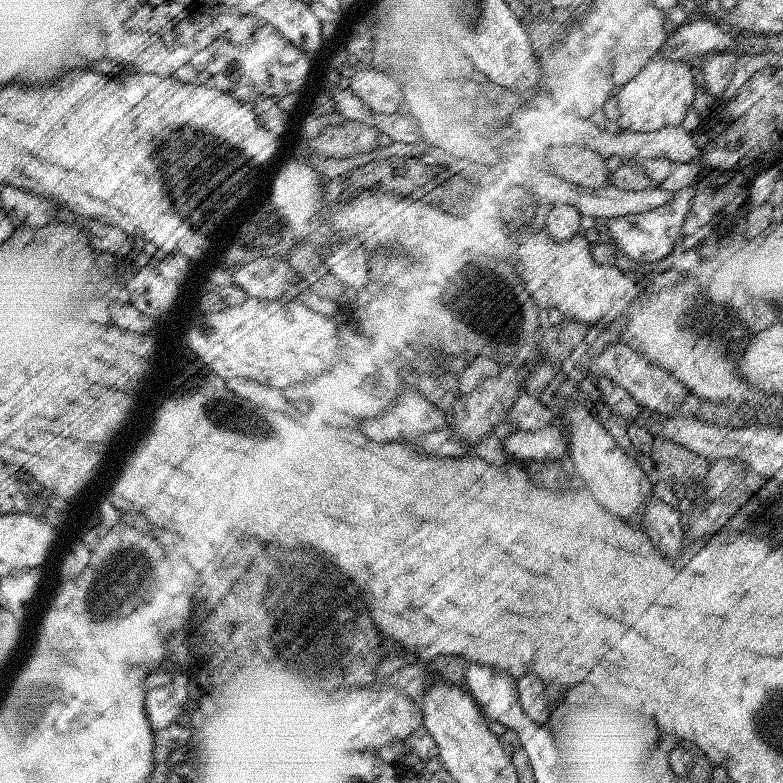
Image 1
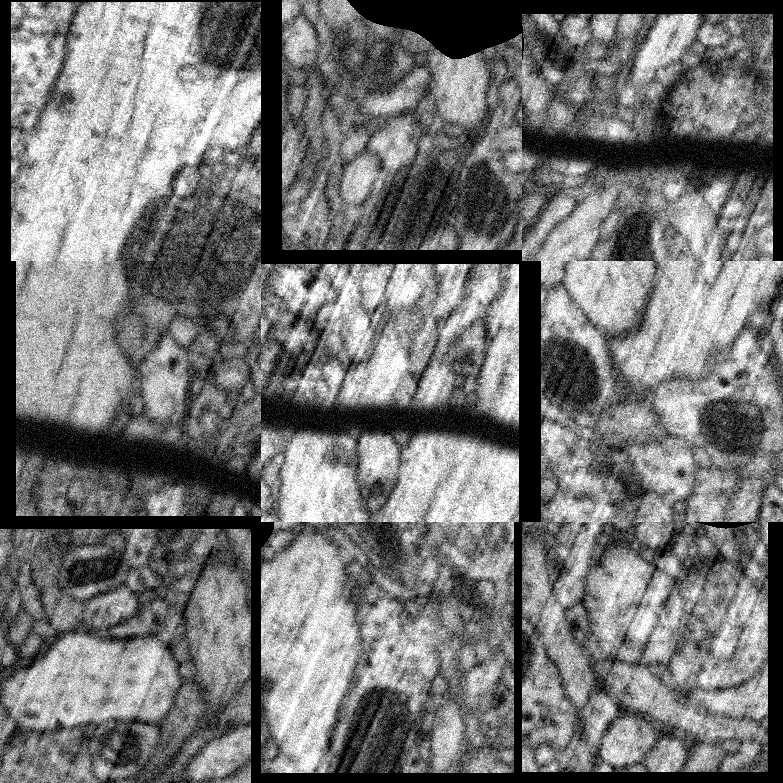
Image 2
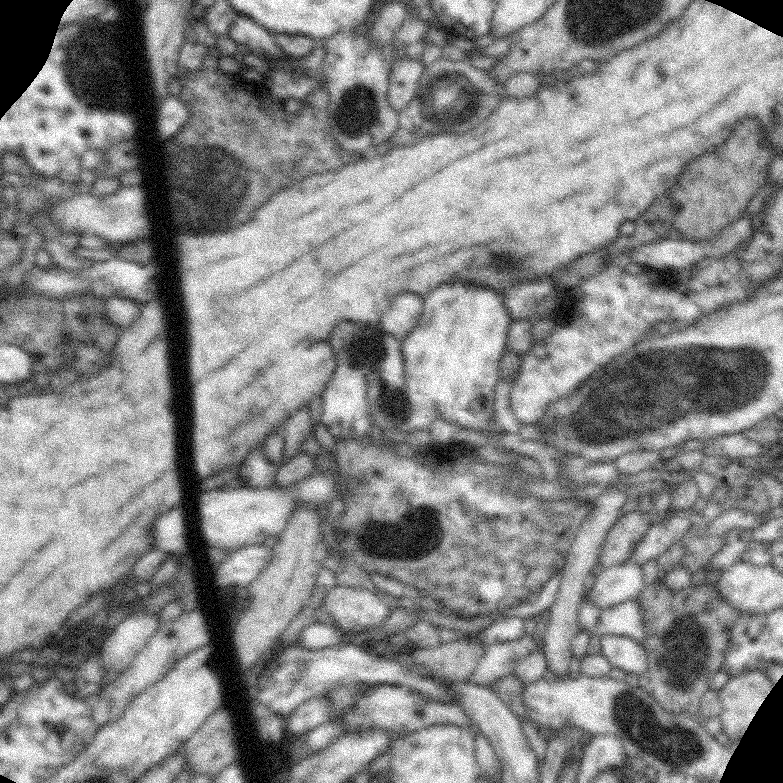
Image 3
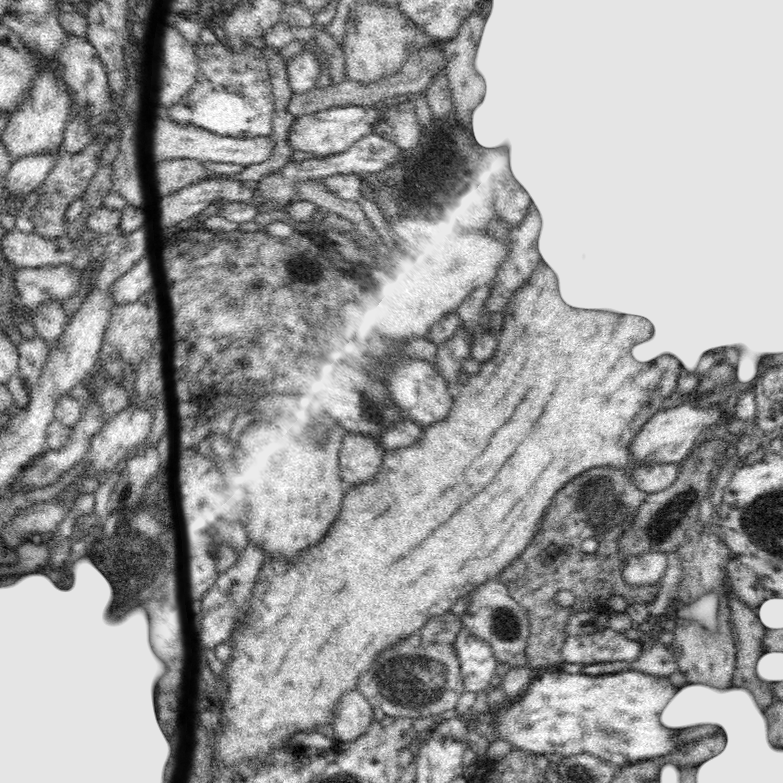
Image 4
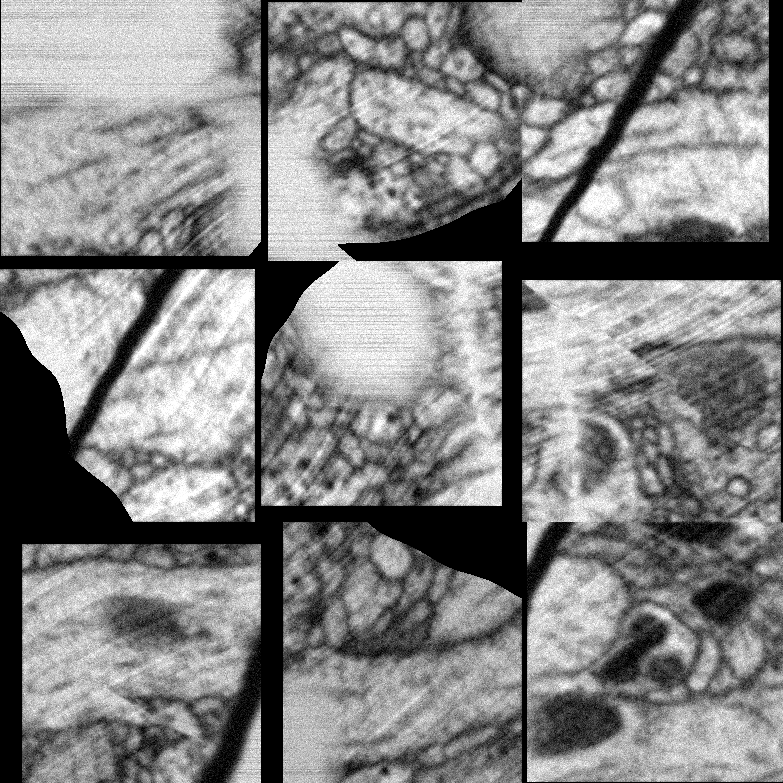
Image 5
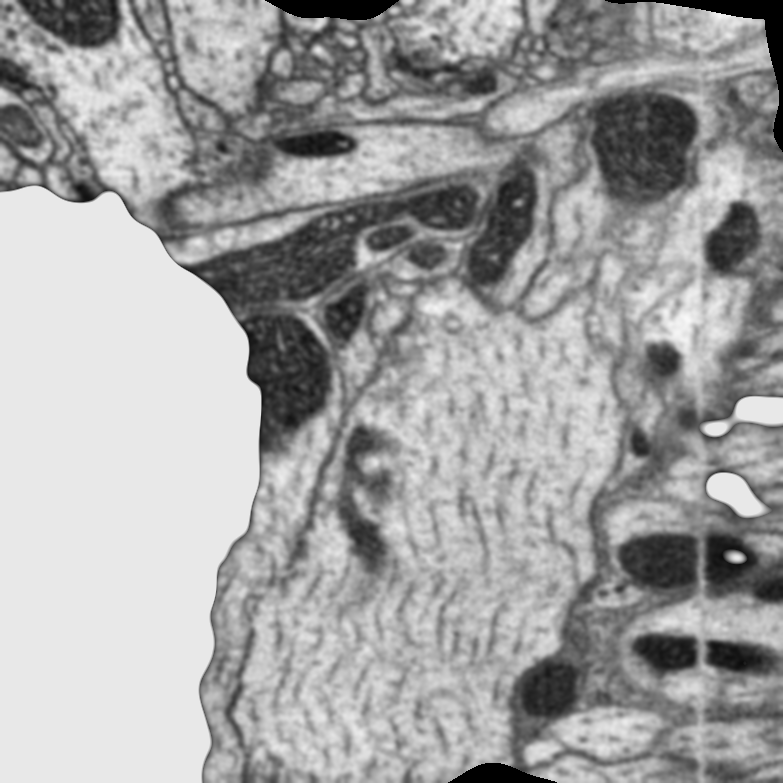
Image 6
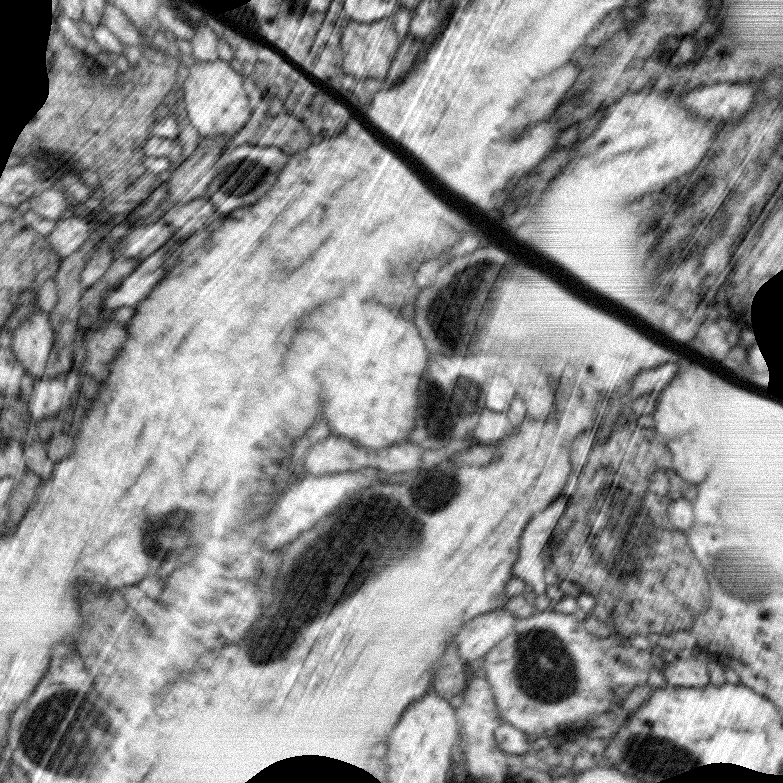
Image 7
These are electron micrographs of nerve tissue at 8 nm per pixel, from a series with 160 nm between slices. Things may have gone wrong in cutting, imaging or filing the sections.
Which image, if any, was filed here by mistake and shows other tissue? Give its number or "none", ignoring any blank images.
6

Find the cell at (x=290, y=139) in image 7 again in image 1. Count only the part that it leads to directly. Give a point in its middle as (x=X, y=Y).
(x=574, y=163)

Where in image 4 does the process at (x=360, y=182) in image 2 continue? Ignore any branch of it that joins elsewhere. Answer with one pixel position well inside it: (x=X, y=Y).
(x=345, y=186)

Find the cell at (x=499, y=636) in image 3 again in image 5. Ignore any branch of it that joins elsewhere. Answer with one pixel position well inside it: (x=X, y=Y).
(x=540, y=111)

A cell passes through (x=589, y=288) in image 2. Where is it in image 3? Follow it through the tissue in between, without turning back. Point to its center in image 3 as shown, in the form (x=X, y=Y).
(x=451, y=360)

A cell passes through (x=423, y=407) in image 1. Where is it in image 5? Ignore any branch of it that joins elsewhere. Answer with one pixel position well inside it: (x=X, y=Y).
(x=707, y=667)

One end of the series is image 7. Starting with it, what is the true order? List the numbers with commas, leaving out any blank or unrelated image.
7, 5, 1, 3, 4, 2

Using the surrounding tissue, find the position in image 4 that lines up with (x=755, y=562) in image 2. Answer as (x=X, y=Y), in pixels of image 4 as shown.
(x=281, y=43)

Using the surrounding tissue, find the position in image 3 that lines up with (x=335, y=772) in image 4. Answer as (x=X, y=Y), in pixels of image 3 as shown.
(x=573, y=56)

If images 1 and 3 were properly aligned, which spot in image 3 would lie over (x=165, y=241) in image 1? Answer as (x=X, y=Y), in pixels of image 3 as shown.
(x=656, y=332)

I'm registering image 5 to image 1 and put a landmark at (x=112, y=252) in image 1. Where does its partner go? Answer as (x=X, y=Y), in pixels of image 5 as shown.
(x=119, y=746)

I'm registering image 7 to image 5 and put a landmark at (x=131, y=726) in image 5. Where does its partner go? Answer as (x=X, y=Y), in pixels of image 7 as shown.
(x=137, y=592)

